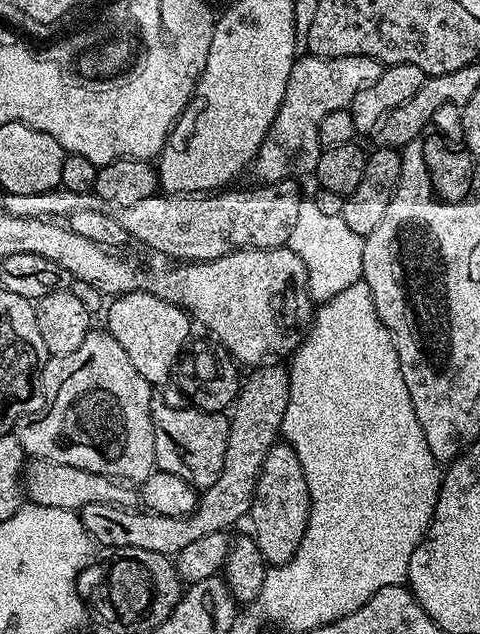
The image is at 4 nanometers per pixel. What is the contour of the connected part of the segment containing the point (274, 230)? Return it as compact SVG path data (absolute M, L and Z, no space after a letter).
M288 180L257 183L254 189L233 189L210 193L175 193L139 199L131 207L120 210L119 220L134 242L146 245L165 257L177 257L178 262L210 261L232 253L235 249L280 249L288 246L289 236L298 218L302 194Z

